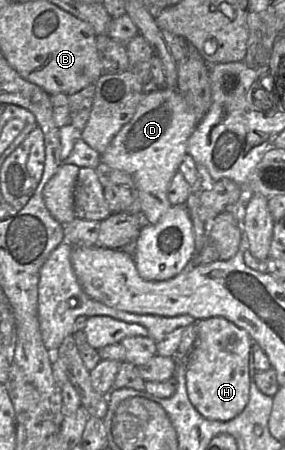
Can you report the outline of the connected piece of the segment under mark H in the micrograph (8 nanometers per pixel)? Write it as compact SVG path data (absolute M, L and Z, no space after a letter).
M223 317L196 321L197 342L187 359L186 387L191 404L210 421L236 418L249 401L250 353L254 344L249 334Z

